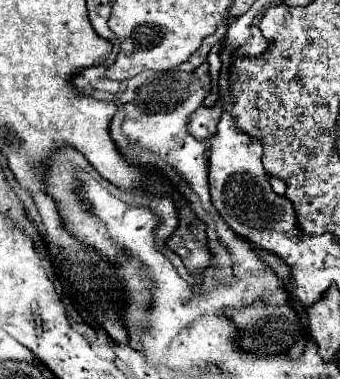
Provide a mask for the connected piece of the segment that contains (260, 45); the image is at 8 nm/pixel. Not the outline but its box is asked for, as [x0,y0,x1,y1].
[233,25,267,59]

